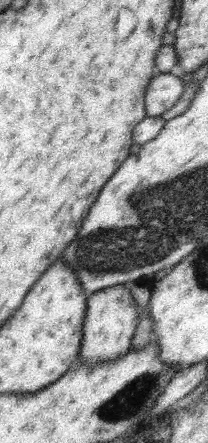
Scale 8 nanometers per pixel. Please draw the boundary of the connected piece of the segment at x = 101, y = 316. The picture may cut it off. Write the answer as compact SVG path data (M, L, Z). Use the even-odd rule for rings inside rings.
M124 283L87 295L79 359L88 364L96 364L126 354L138 320L138 308L132 302L132 294L124 288Z

